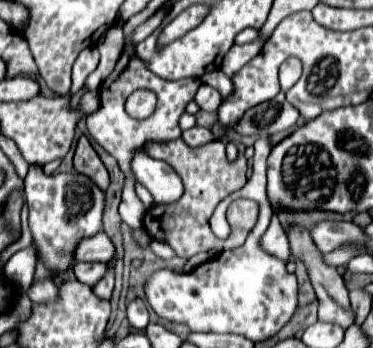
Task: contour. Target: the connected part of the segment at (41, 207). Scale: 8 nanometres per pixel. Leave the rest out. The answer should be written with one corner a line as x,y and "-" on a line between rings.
31,166
25,178
25,196
29,204
29,228
39,258
51,272
63,272
73,264
73,250
81,238
93,236
103,228
101,216
105,208
105,192
87,176
71,172
43,174
43,168

